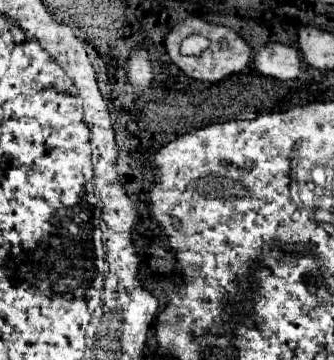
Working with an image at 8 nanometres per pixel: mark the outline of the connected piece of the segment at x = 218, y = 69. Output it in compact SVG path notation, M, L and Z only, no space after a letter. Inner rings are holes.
M189 17L181 23L177 23L171 33L167 35L165 39L165 47L167 47L167 53L171 57L171 61L191 79L197 79L197 81L209 81L209 83L215 83L215 81L221 81L223 77L227 75L233 75L233 73L241 73L249 61L251 61L251 47L229 27L221 27L221 25L211 25L211 23L205 23L203 19L199 17ZM189 35L203 35L211 41L211 47L199 55L199 57L183 57L179 53L179 45L185 37Z

